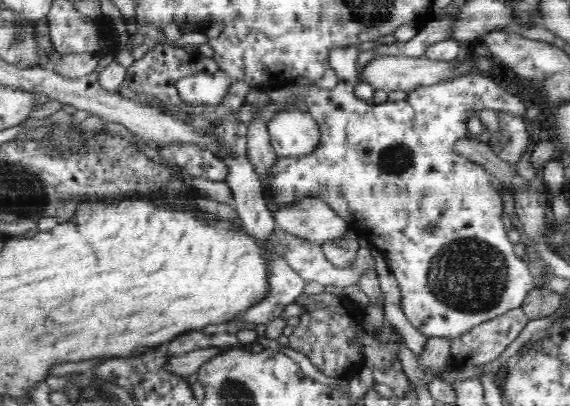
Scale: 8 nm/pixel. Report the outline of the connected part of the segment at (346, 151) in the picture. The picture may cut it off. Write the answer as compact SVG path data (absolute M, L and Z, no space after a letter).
M358 46L331 52L329 63L338 75L335 88L290 84L281 89L265 89L269 99L275 102L290 101L295 95L301 95L321 131L321 142L311 156L275 159L266 190L270 200L279 207L303 198L324 200L343 217L348 230L387 256L400 286L400 305L409 322L427 339L453 340L486 320L519 308L535 282L527 262L515 255L514 244L507 237L509 215L507 202L503 202L502 182L489 168L462 157L453 149L457 140L467 136L466 123L471 114L480 116L488 110L523 116L525 99L516 91L503 89L492 76L476 73L407 90L399 101L369 105L353 91L360 82L357 79L359 54Z

